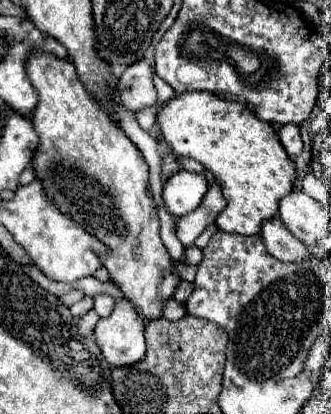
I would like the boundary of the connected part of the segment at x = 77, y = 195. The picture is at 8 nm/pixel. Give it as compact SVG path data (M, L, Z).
M33 52L27 62L27 76L39 94L39 104L31 118L35 132L39 134L39 146L31 164L35 166L37 178L43 182L49 200L53 200L63 214L71 216L79 226L97 236L111 250L103 258L103 268L107 268L111 282L123 292L123 298L133 302L131 306L137 314L145 320L161 318L163 306L173 298L181 278L159 236L157 206L149 190L149 168L139 148L85 90L71 62L59 60L53 54Z

